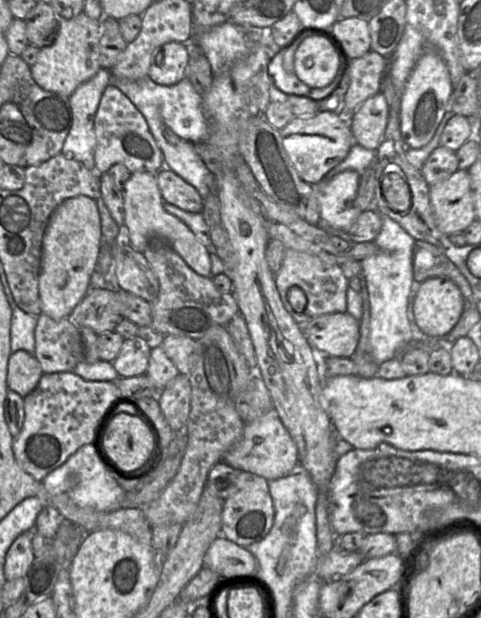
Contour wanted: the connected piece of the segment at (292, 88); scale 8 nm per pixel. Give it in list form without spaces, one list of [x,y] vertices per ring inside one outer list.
[[[280,51],[276,52],[268,64],[268,73],[272,81],[274,81],[275,86],[281,92],[287,95],[305,96],[316,101],[323,100],[337,88],[337,83],[341,76],[340,68],[338,68],[336,76],[329,85],[324,88],[311,88],[299,80],[295,75],[293,71],[293,60],[294,58],[289,61],[287,70],[283,68],[280,69],[281,77],[274,71],[275,65],[282,65],[282,53]]]

